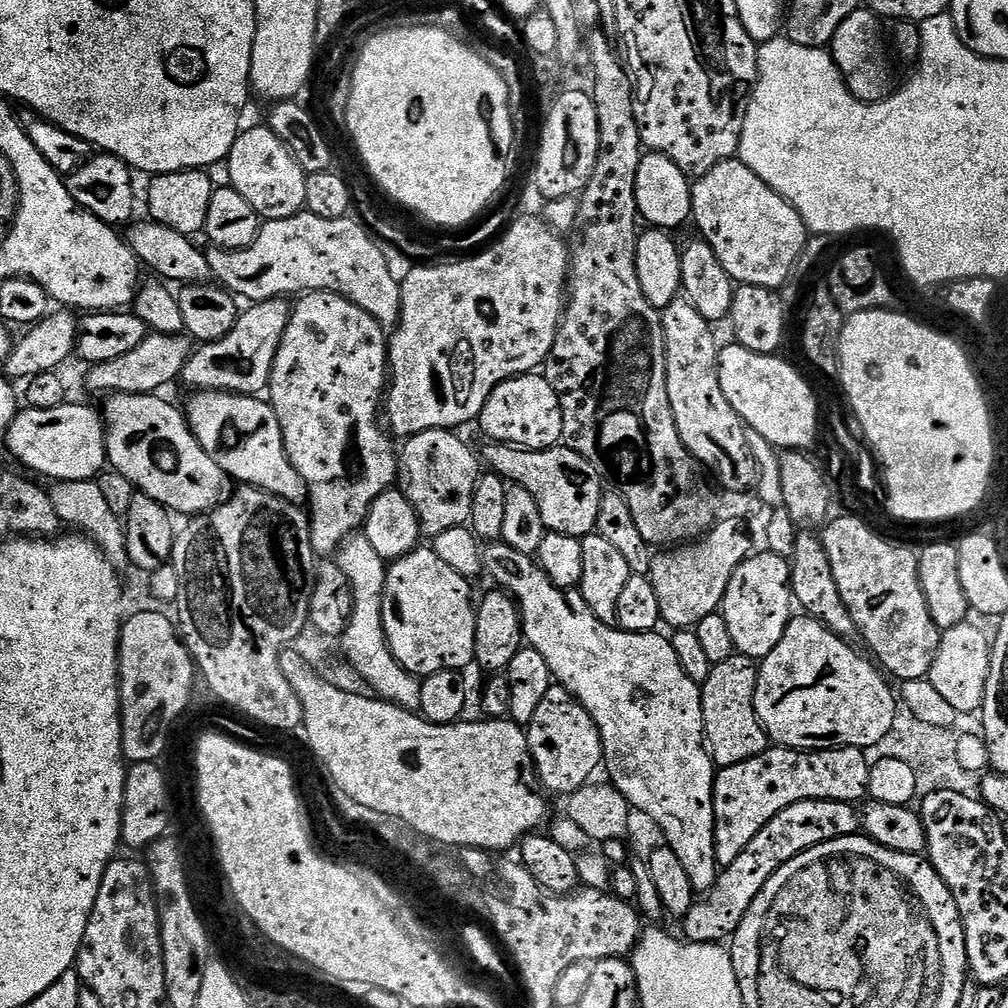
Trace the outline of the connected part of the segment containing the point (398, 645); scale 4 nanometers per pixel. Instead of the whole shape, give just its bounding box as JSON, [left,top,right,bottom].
[382,546,476,678]

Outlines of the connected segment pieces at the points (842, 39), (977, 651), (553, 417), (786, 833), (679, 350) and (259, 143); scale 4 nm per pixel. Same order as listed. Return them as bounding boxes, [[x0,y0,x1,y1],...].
[[830,6,894,104],[928,622,992,713],[479,374,564,448],[682,800,861,944],[663,298,757,492],[226,126,308,220]]

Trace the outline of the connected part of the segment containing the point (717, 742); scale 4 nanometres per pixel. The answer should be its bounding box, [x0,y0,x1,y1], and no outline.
[700,654,770,769]

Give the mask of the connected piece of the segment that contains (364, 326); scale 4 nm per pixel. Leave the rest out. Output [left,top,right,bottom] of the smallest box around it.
[266,292,402,558]

